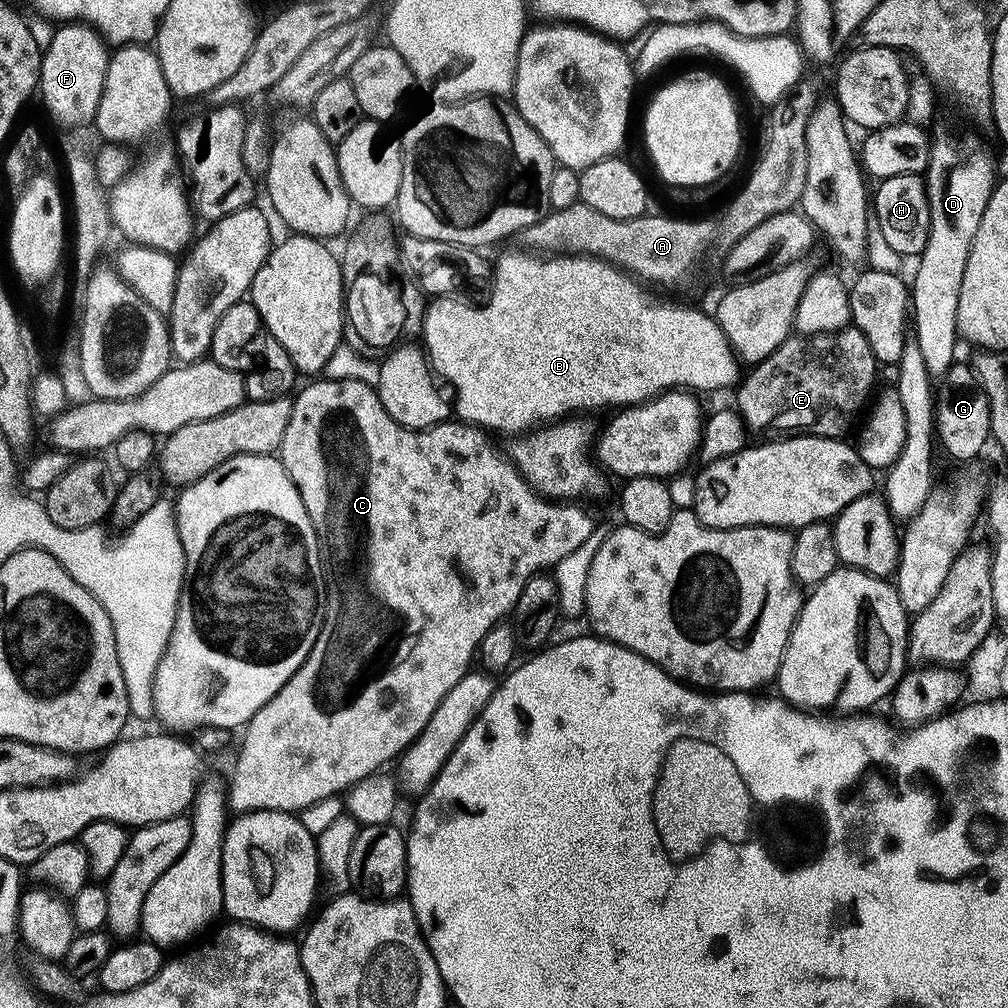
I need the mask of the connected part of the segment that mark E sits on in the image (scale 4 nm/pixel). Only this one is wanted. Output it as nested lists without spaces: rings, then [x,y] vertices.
[[[849,326],[841,332],[827,332],[817,336],[793,334],[782,342],[782,346],[778,346],[778,350],[774,350],[774,354],[747,369],[746,375],[735,389],[737,392],[734,407],[744,420],[745,428],[752,434],[803,434],[838,440],[847,437],[852,423],[856,419],[857,423],[869,407],[875,384],[878,384],[878,361],[862,330]]]

